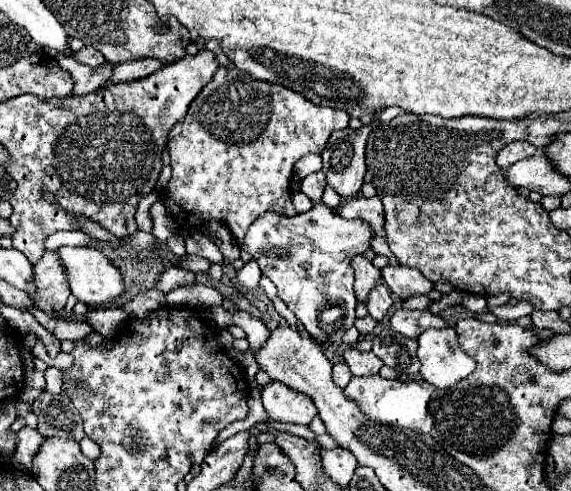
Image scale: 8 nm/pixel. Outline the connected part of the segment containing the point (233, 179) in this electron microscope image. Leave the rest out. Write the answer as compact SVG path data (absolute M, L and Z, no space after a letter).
M220 68L212 82L194 98L186 118L178 122L168 134L172 178L162 196L162 204L178 224L184 222L186 230L202 230L208 222L226 224L242 250L240 258L252 260L250 254L242 248L248 226L264 212L276 212L282 216L296 214L290 200L290 178L294 164L310 152L320 154L328 142L330 132L346 128L348 120L350 116L346 112L318 106L286 86L254 80L238 68Z

